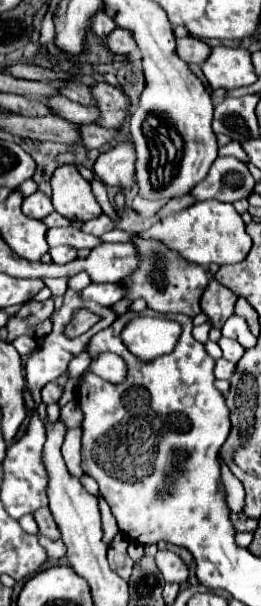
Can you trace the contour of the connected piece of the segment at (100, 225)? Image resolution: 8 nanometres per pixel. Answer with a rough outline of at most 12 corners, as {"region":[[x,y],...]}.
{"region":[[105,213],[81,225],[85,233],[101,237],[113,229]]}

